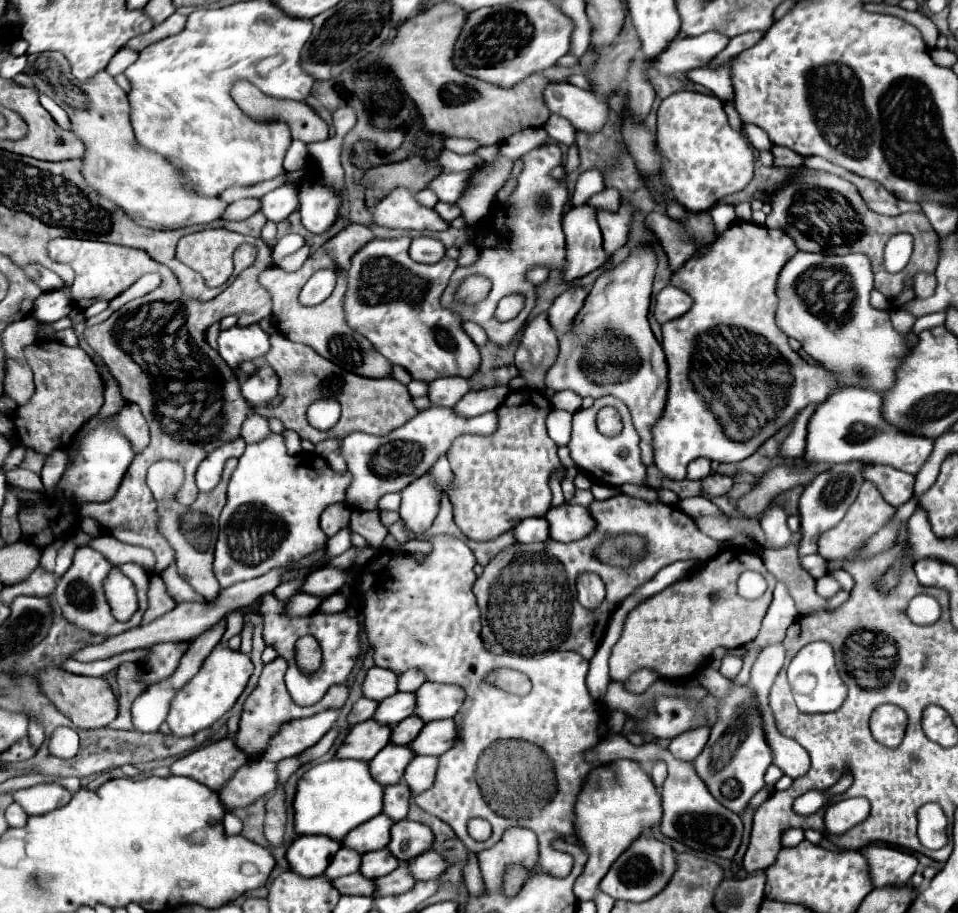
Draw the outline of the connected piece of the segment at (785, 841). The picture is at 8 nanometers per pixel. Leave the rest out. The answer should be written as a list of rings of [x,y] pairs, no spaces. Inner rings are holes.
[[[791,828],[791,830],[785,831],[781,838],[782,846],[785,846],[785,848],[797,846],[801,840],[803,840],[803,830],[799,830],[799,828],[797,830]]]

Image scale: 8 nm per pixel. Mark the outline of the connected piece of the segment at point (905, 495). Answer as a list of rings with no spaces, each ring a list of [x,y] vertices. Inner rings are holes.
[[[865,466],[863,478],[867,482],[873,482],[877,486],[877,490],[881,492],[883,500],[887,504],[893,504],[895,508],[905,504],[913,494],[915,476],[895,470],[891,466],[869,466],[869,468]]]

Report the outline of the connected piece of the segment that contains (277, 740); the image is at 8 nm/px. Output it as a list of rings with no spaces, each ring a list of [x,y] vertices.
[[[331,708],[327,712],[319,712],[317,716],[295,720],[293,724],[285,724],[279,736],[275,736],[269,742],[269,748],[263,752],[261,758],[278,763],[283,758],[301,754],[303,750],[315,746],[327,734],[327,730],[333,728],[337,718],[339,718],[339,710]]]

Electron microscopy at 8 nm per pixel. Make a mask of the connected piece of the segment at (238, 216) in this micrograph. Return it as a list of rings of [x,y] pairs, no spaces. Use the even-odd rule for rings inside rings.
[[[245,198],[245,200],[237,200],[233,202],[225,214],[223,214],[223,220],[245,220],[247,216],[255,214],[261,206],[261,200],[257,198]]]

